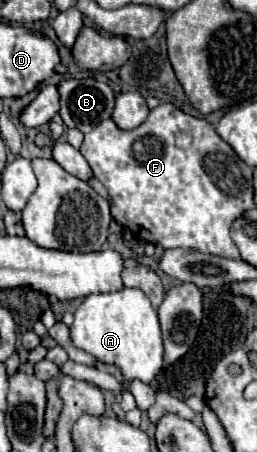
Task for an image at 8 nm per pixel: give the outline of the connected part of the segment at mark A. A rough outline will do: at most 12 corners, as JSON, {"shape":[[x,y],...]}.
{"shape":[[139,288],[91,294],[71,342],[125,380],[163,366],[157,310]]}

